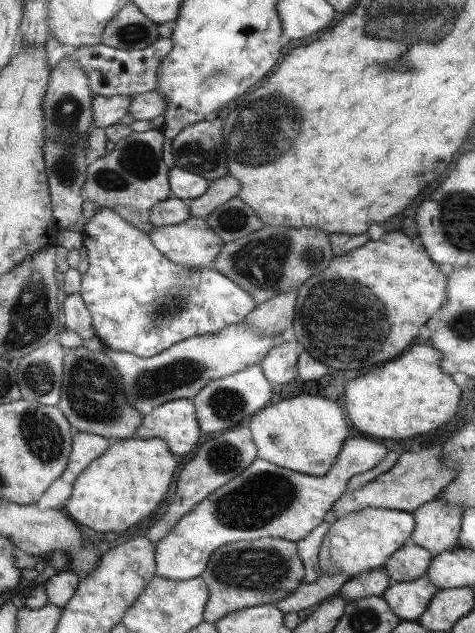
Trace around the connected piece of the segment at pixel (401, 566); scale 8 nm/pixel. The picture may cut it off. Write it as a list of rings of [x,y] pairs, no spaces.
[[[407,538],[399,549],[391,553],[382,566],[389,574],[392,583],[413,581],[425,575],[432,556],[427,550],[413,544],[411,538]]]

